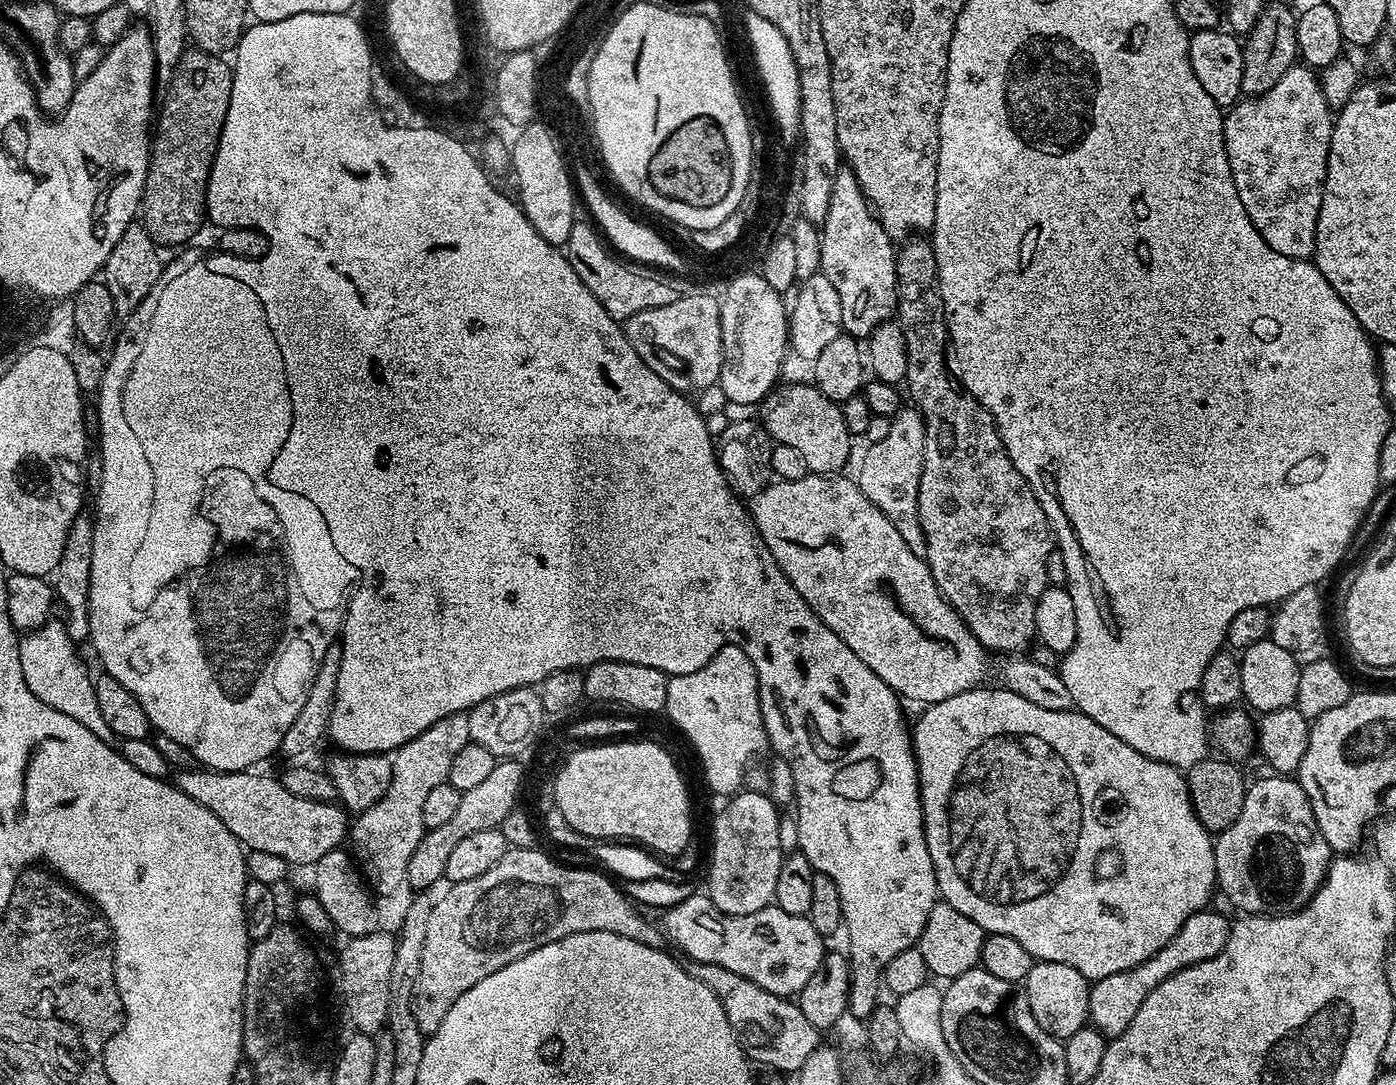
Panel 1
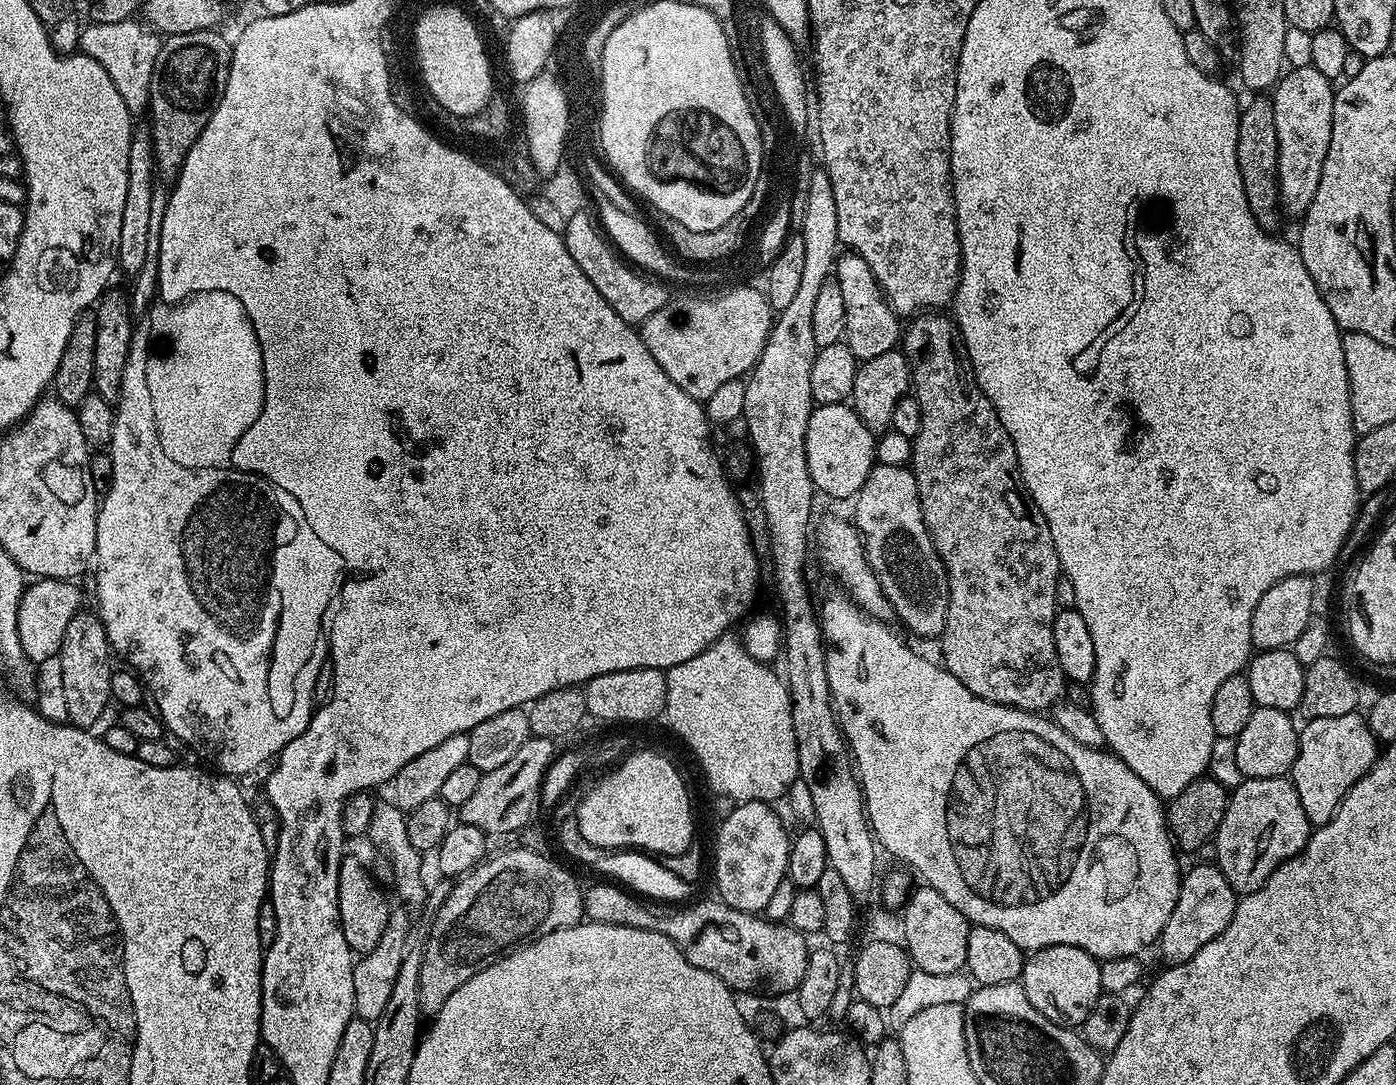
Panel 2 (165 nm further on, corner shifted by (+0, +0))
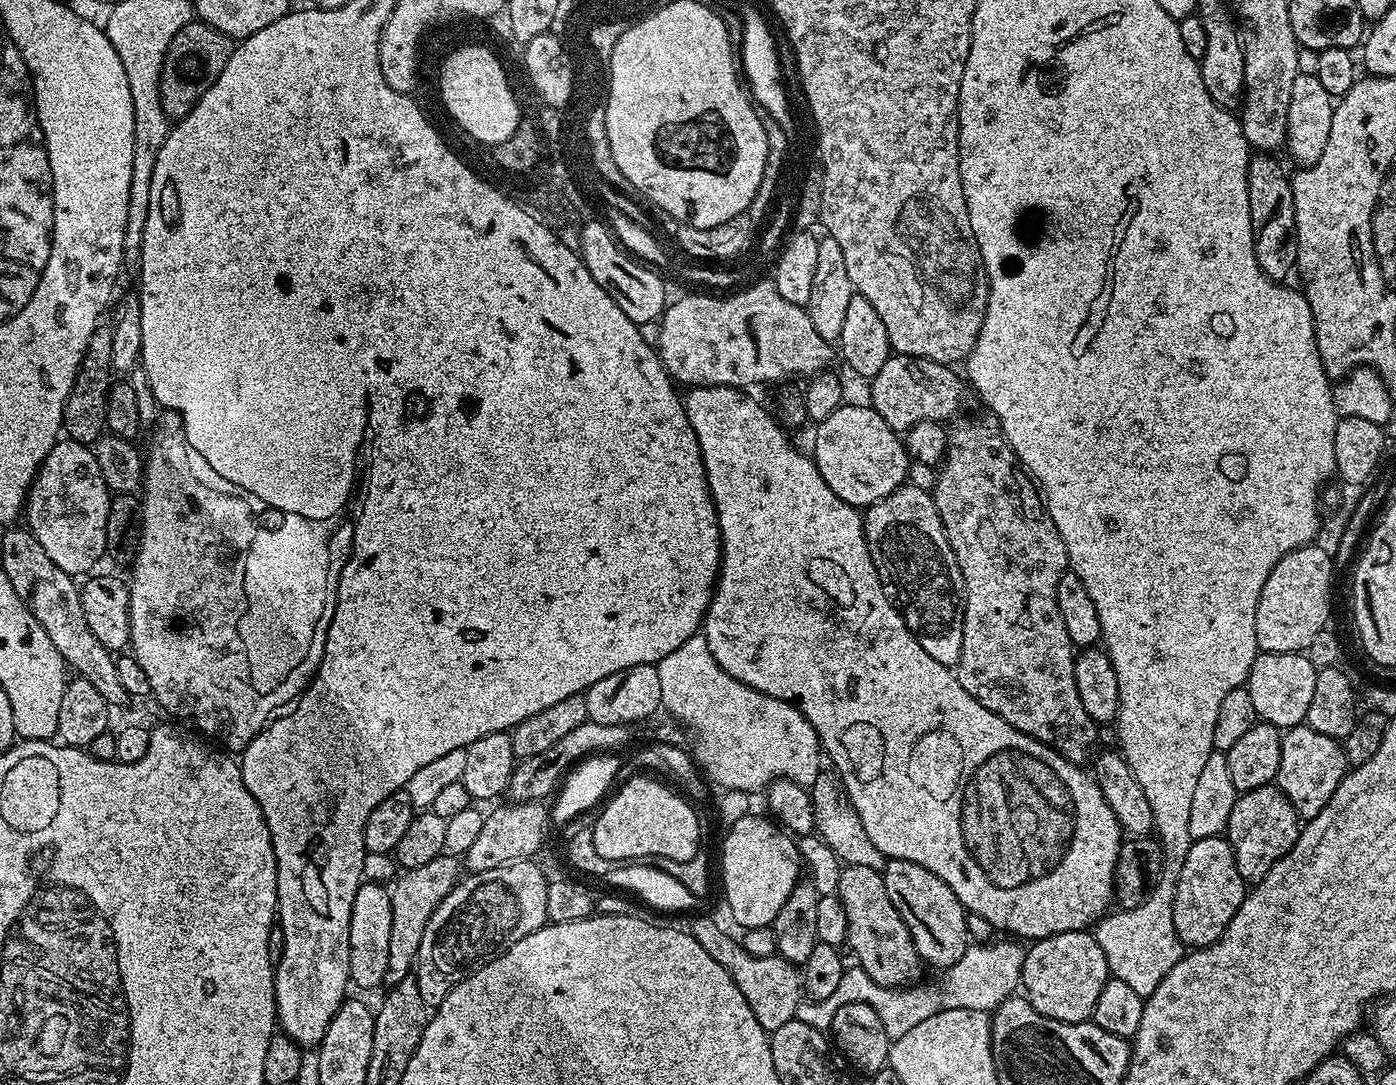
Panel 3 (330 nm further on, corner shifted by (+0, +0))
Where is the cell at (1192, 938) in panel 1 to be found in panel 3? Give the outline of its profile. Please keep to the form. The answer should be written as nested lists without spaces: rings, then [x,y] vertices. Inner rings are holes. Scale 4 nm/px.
[[[1223,836],[1193,840],[1186,866],[1178,877],[1178,894],[1174,894],[1174,930],[1189,949],[1204,948],[1213,944],[1230,926],[1230,918],[1238,914],[1246,895],[1246,885],[1234,862],[1234,850]]]

